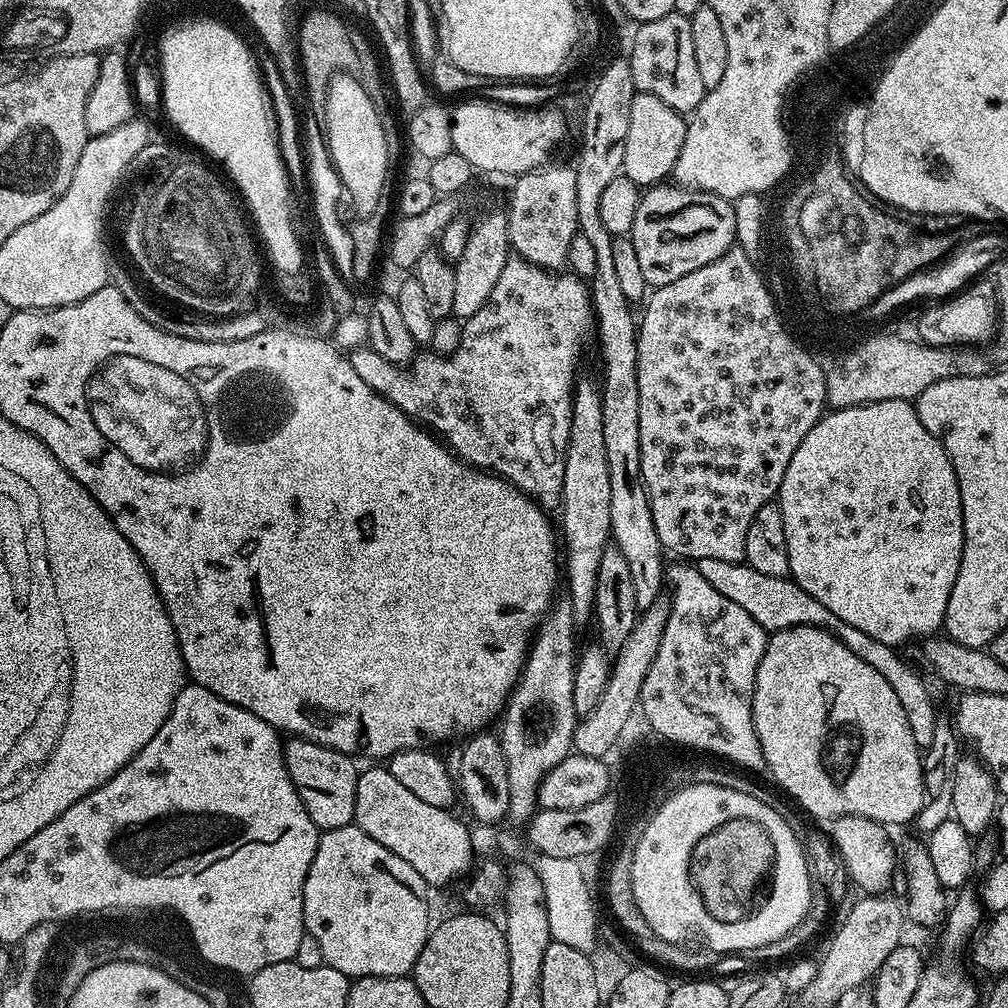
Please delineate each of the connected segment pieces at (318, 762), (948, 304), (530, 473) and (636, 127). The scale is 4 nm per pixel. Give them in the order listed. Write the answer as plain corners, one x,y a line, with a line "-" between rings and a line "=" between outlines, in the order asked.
289,739
284,744
284,761
290,774
290,782
298,790
298,798
302,798
302,806
306,806
306,814
321,830
341,828
354,821
354,794
356,793
357,761
347,752
339,752
313,740
=
982,278
966,286
962,291
954,294
944,301
929,305
918,318
915,335
923,344
936,347
966,346
969,344
982,344
989,341
996,332
999,323
999,295
995,285
988,287
986,279
=
509,258
482,310
463,321
462,338
453,352
437,354
428,350
425,356
417,355
403,368
386,362
382,354
365,346
351,349
348,361
370,390
398,406
412,421
439,433
460,459
473,468
503,476
541,508
556,510
562,498
564,455
572,421
572,390
578,379
576,363
580,360
584,339
593,332
590,288
581,277
=
637,92
630,102
630,130
626,130
626,154
622,175
641,186
655,186
667,181
672,167
682,154
682,142
686,142
688,125
685,117
675,112
654,94

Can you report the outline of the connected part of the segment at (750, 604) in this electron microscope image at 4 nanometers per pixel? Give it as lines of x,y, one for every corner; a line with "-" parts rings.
702,558
695,561
694,566
698,574
702,574
702,578
706,578
706,582
714,586
714,590
718,590
718,594
742,606
742,610
746,610
746,614
750,614
750,618
754,618
754,622
758,622
758,626
762,626
769,634
794,626
814,626
835,632
843,644
850,646
850,650
854,650
854,654
858,654
858,658
866,662
866,666
874,666
874,670
878,670
878,674
882,674
882,678
890,682
898,702
902,702
902,710
906,710
910,730
914,730
914,742
921,750
930,746
930,738
934,738
934,726
938,719
936,708
932,705
932,696
928,693
923,678
896,653
899,651
893,645
878,642
870,638
870,634
854,630
854,626
838,623
836,616
830,614
830,610
826,610
826,606
822,606
818,598
810,598
810,594
806,594
806,590
802,590
802,586
798,586
788,576
758,574
758,570
754,570
746,562
735,564
722,562
718,558

